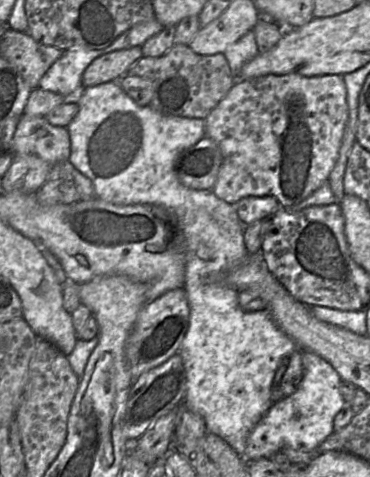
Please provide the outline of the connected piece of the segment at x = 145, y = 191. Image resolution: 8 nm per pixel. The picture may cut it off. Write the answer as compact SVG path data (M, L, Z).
M152 19L148 22L143 22L131 27L118 36L107 47L101 49L91 49L85 47L67 49L63 51L62 55L45 72L38 83L38 87L42 90L60 94L66 98L75 98L74 101L78 104L79 111L67 126L71 142L71 153L69 160L78 171L92 181L97 198L115 205L151 204L162 206L172 210L177 215L181 223L186 240L186 271L185 283L183 287L186 291L186 296L190 307L189 327L179 351L186 374L186 393L183 401L184 407L200 415L206 424L207 430L225 440L233 448L233 450L239 456L245 458L246 461L271 458L287 446L298 451L313 451L334 432L334 418L346 403L340 393L340 383L342 380L332 365L322 357L311 351L303 351L302 363L304 368L304 376L297 391L277 403L273 403L271 401L271 388L274 385L276 370L285 359L288 361L289 356L297 349L297 346L295 342L276 325L267 309L254 312L244 311L239 305L239 292L230 286L225 279L225 276L228 273L242 265L247 260L248 255L250 255L244 244L245 225L239 219L236 206L218 198L213 190L194 190L185 187L179 181L174 170L174 162L177 155L183 150L198 143L206 135L205 119L166 116L155 111L151 106L139 106L124 92L121 85L117 82L106 82L96 86L85 88L82 87L83 72L94 59L113 51L128 49L134 46L142 46L149 38L159 33L163 28L164 27L156 19Z

